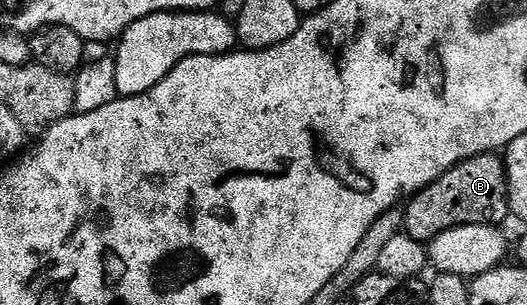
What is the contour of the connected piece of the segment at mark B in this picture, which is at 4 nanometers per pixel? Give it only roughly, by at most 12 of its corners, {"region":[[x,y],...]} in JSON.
{"region":[[465,158],[408,202],[403,229],[449,228],[511,214],[506,161]]}

